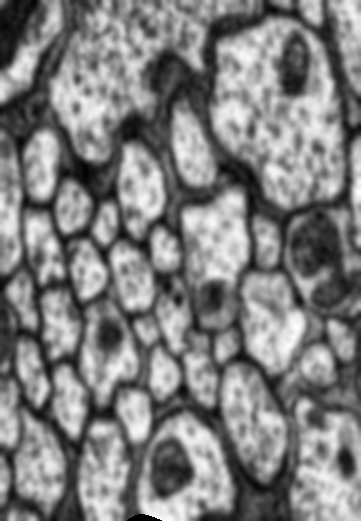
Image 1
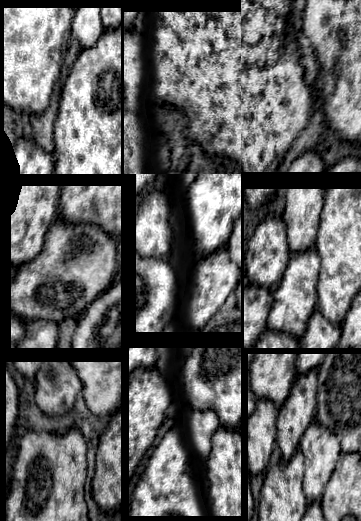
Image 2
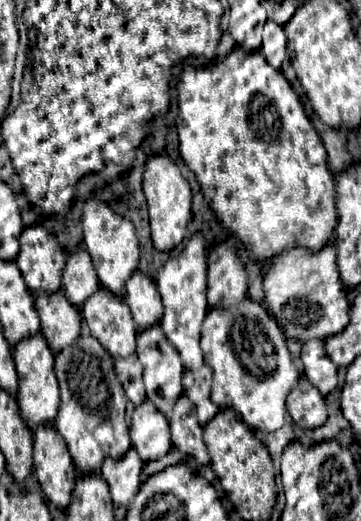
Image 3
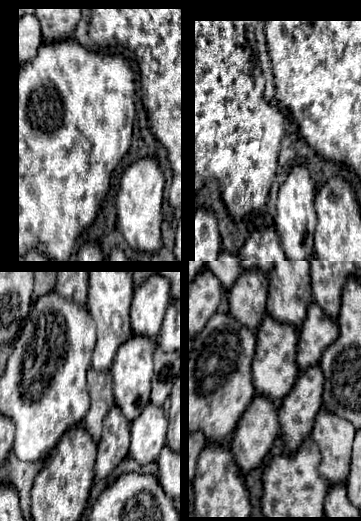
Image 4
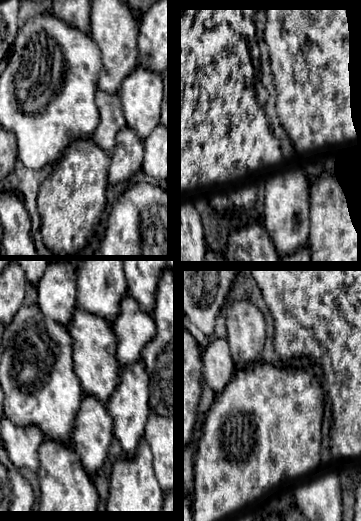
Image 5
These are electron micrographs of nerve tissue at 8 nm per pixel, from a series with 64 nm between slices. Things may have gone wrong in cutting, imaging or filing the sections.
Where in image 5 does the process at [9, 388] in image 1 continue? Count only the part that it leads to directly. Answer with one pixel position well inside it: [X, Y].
[167, 437]

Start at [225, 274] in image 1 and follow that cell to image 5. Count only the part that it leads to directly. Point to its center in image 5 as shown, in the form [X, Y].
[115, 26]

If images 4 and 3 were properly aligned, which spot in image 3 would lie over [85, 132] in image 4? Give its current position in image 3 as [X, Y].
[226, 140]

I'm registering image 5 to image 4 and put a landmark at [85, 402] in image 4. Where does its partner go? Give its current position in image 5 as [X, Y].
[93, 116]

